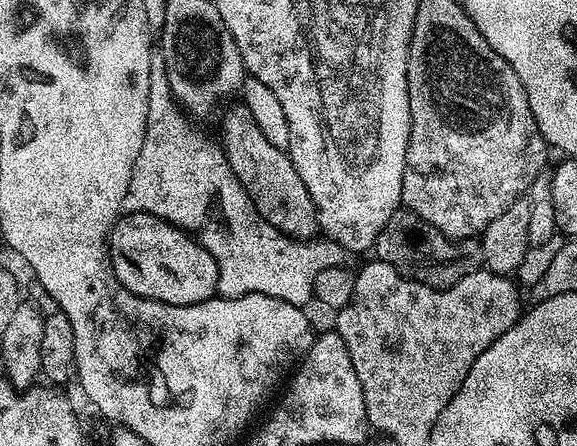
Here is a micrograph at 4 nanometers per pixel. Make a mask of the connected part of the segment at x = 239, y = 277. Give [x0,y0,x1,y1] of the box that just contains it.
[123,55,350,306]

